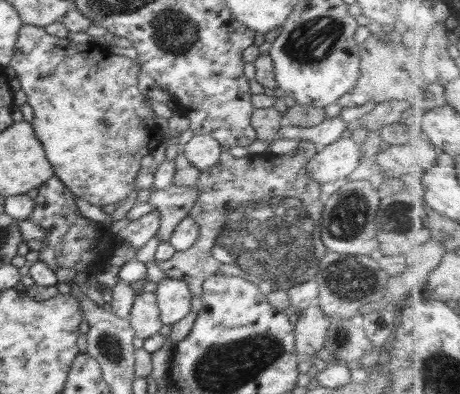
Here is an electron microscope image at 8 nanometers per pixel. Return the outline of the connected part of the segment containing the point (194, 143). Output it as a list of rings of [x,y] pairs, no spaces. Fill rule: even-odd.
[[[207,134],[193,136],[184,146],[184,157],[200,171],[215,166],[219,162],[222,153],[222,146]]]

